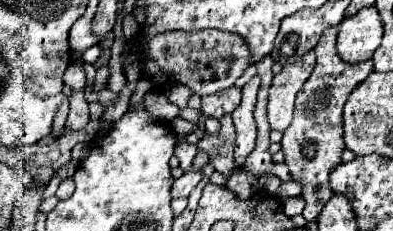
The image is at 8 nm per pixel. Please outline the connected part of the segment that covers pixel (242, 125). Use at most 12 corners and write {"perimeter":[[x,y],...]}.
{"perimeter":[[259,77],[243,89],[243,101],[233,113],[237,131],[235,163],[245,165],[255,149],[255,97]]}

